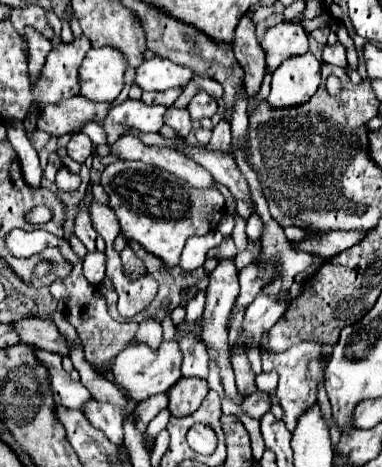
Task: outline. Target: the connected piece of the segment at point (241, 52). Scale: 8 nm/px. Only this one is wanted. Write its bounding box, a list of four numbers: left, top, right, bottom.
[232,16,266,94]

